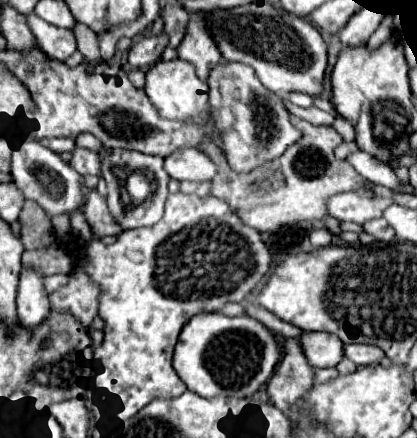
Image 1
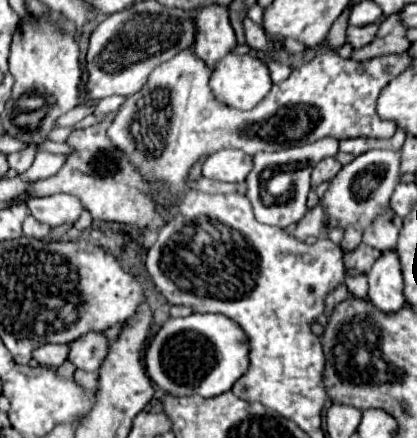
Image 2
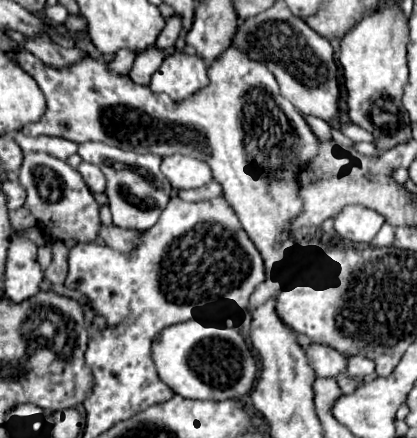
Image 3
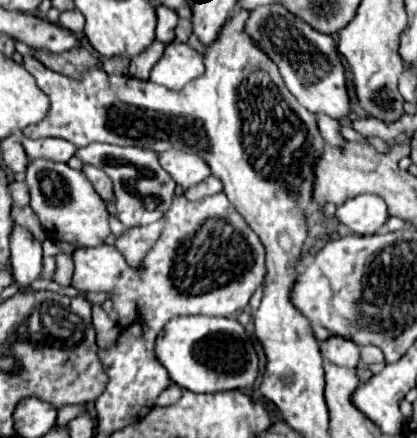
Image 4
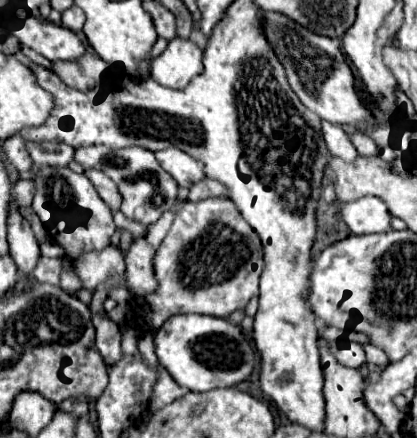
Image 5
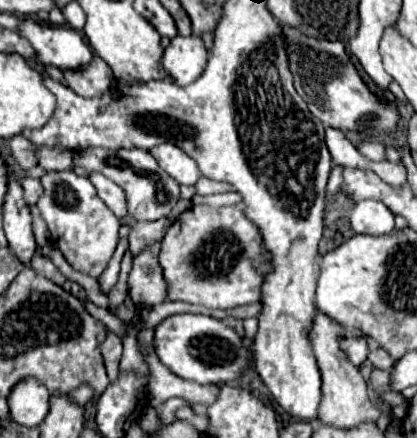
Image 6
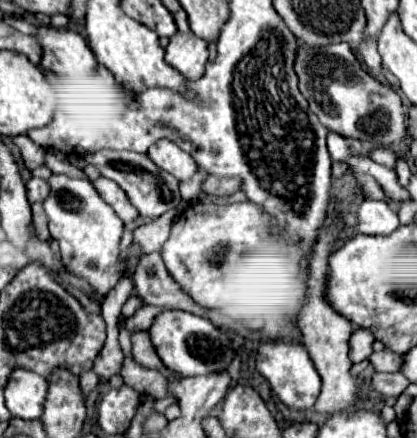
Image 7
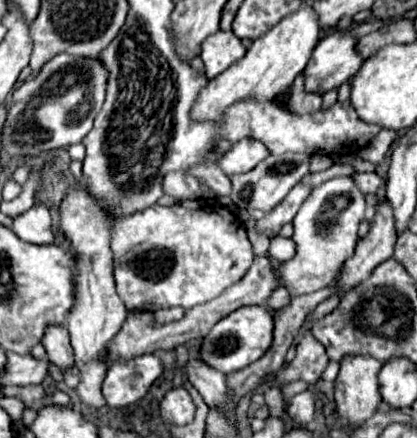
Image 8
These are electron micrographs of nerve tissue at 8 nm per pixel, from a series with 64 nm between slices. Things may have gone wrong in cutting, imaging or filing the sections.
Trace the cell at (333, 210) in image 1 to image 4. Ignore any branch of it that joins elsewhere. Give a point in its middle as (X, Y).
(365, 215)

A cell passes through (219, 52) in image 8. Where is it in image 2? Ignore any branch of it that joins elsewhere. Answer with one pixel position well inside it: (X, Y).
(241, 82)

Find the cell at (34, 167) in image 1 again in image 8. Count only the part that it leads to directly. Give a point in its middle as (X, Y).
(325, 228)

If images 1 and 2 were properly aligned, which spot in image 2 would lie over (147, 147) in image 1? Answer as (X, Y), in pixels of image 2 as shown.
(269, 147)

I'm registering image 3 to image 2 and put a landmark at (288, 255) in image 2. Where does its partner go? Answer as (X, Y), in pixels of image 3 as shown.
(123, 257)

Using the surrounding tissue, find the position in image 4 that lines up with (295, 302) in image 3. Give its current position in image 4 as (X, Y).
(302, 293)

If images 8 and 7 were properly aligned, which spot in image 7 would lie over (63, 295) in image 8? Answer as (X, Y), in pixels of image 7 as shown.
(354, 288)

